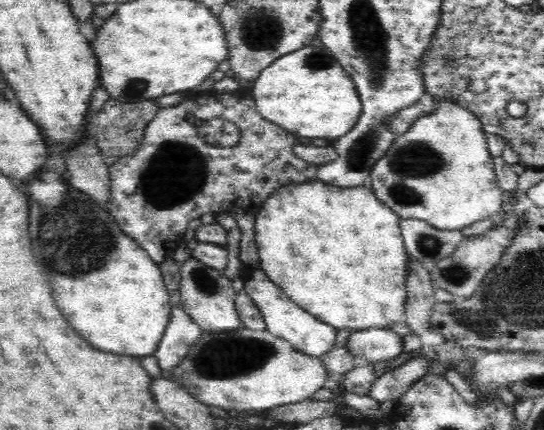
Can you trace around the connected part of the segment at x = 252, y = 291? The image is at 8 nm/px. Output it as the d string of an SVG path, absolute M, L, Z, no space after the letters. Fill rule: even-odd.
M262 268L250 269L243 276L244 289L263 315L266 330L293 350L307 353L309 356L320 357L331 351L336 342L338 329L329 326L325 321L309 314L306 310L297 306L271 279Z

